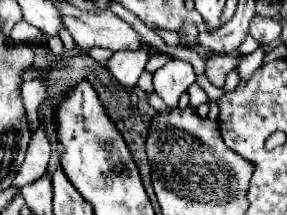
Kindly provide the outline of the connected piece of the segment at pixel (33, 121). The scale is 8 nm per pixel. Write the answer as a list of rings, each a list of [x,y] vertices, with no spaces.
[[[40,78],[35,81],[25,81],[22,84],[21,94],[26,110],[26,117],[30,124],[30,131],[36,132],[38,128],[38,108],[46,97],[46,86]]]

